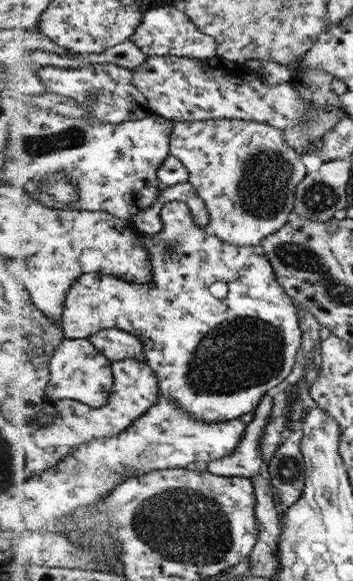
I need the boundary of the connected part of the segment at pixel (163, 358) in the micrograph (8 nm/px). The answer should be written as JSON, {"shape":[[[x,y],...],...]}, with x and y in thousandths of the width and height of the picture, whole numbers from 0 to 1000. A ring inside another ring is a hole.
{"shape":[[[493,346],[476,349],[462,361],[459,375],[470,396],[459,403],[414,404],[414,418],[425,420],[425,432],[436,434],[436,465],[433,478],[436,492],[380,489],[380,485],[357,485],[360,482],[340,477],[323,477],[300,470],[249,470],[221,478],[210,496],[198,499],[195,518],[187,523],[176,559],[184,573],[195,582],[255,583],[266,577],[300,566],[340,566],[368,570],[374,575],[399,577],[411,587],[411,604],[419,611],[419,625],[445,640],[456,652],[456,675],[470,682],[490,685],[490,690],[527,704],[535,711],[552,713],[561,721],[598,726],[626,728],[677,721],[691,713],[720,713],[722,706],[739,697],[742,683],[754,675],[776,664],[788,664],[802,654],[813,654],[830,632],[839,628],[844,613],[850,611],[856,578],[861,570],[850,559],[850,542],[839,523],[830,522],[827,509],[816,508],[807,496],[788,485],[785,473],[773,465],[773,454],[762,451],[759,441],[742,423],[663,423],[646,417],[629,415],[615,404],[595,404],[581,391],[558,386],[558,377],[547,368],[541,353],[527,348]],[[612,485],[640,487],[649,494],[649,504],[640,513],[612,513],[595,496]]]}

